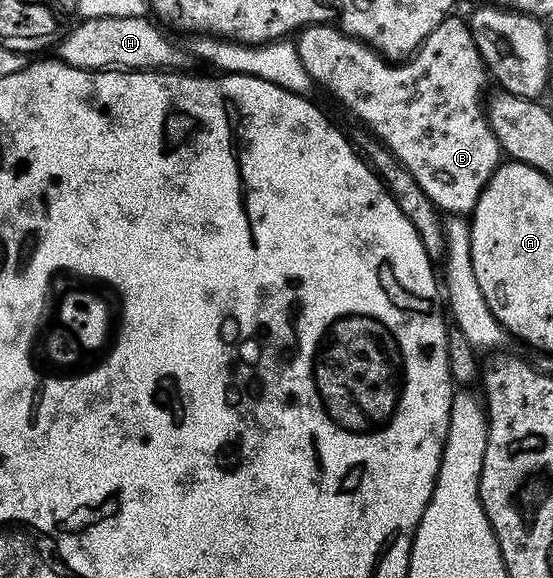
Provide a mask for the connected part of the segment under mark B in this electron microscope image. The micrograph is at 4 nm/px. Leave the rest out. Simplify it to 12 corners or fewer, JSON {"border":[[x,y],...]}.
{"border":[[469,22],[402,63],[326,23],[300,61],[469,216],[504,159]]}

